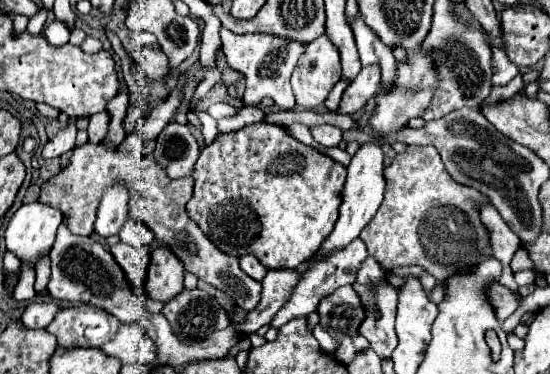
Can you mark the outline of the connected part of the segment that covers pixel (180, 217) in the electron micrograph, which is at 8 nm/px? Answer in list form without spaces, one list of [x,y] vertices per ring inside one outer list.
[[[85,142],[83,146],[73,150],[73,158],[69,166],[63,168],[61,174],[51,178],[43,190],[39,200],[55,206],[69,216],[69,230],[73,234],[89,236],[93,232],[95,210],[101,200],[101,192],[115,180],[125,180],[129,186],[129,214],[135,216],[141,224],[145,224],[157,240],[167,244],[173,254],[183,262],[187,272],[193,272],[199,280],[213,284],[215,288],[227,292],[235,304],[243,310],[253,310],[261,300],[261,282],[251,280],[241,268],[237,256],[227,256],[219,252],[219,248],[201,232],[199,226],[187,216],[185,204],[193,194],[193,178],[185,176],[179,180],[171,180],[163,168],[151,156],[143,154],[121,154],[117,150],[107,150],[103,144]]]

